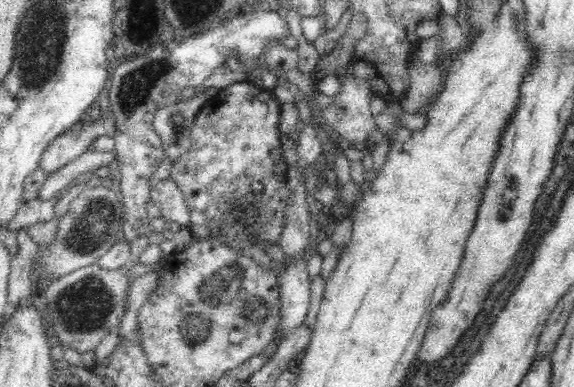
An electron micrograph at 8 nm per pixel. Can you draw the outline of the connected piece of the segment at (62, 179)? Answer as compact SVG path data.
M92 147L85 150L79 157L46 176L46 180L38 192L38 198L49 201L61 189L70 187L83 177L88 177L101 166L109 166L116 161L114 151L99 152Z

